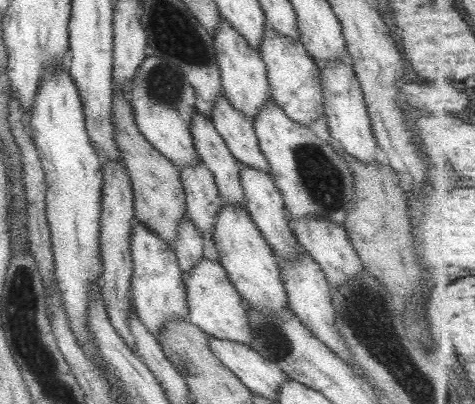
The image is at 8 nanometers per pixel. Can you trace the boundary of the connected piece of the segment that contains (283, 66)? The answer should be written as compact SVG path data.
M266 25L258 46L260 59L264 63L267 77L267 93L292 121L307 126L322 116L320 69L306 53L300 41L276 33Z

